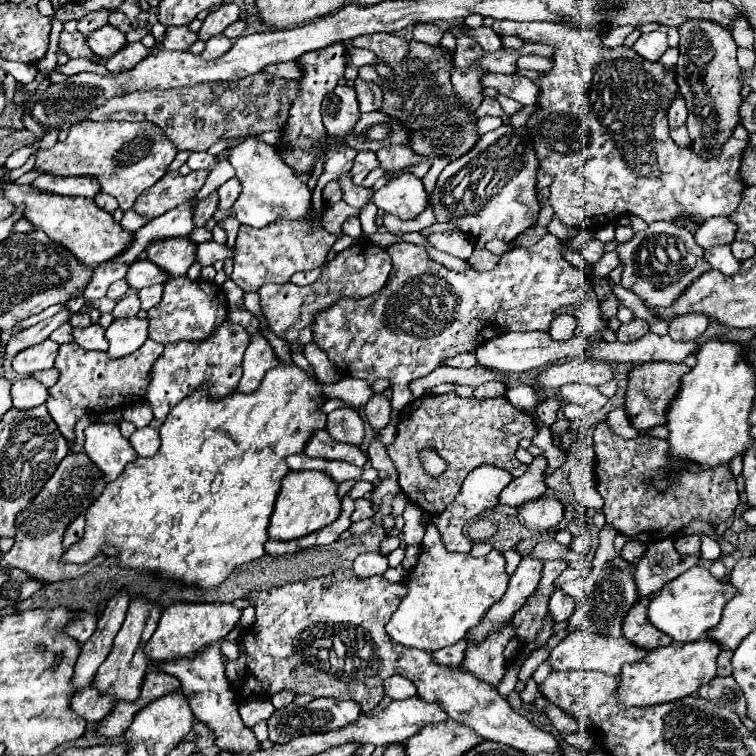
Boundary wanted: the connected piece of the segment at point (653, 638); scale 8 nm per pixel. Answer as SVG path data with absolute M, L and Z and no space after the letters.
M640 597L634 607L626 613L624 623L622 623L622 633L624 637L628 637L630 641L634 641L634 645L642 647L642 649L658 649L658 647L666 647L672 643L672 639L662 633L660 629L656 629L648 617L646 617L646 607L650 603L650 597Z

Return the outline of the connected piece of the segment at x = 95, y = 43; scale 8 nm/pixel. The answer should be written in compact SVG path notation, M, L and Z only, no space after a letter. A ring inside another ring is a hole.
M104 25L102 29L94 31L88 37L88 47L92 49L94 55L98 55L100 59L110 59L112 55L116 55L124 45L128 45L126 35L118 29L112 29L110 25Z

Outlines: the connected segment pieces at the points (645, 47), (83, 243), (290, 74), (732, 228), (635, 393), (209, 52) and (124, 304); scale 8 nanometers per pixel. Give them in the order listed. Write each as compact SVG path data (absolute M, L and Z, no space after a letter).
M658 29L658 31L652 31L652 33L640 35L640 39L636 41L634 49L644 59L658 61L664 55L664 51L668 49L668 35L666 35L664 29Z
M10 181L4 185L4 193L6 193L6 199L12 201L14 205L26 205L24 217L36 229L42 229L48 237L52 237L60 245L66 245L66 249L70 249L78 257L78 261L82 261L84 265L96 267L100 263L112 261L114 257L122 255L134 241L132 233L124 231L120 227L120 223L114 221L112 213L94 205L94 199L34 193L34 189L30 189L30 185L16 185Z
M286 61L286 63L274 63L274 65L268 65L264 67L266 73L272 73L272 75L278 75L282 79L298 79L302 77L302 71L298 69L296 61Z
M712 217L696 229L694 237L702 249L710 249L716 245L730 245L734 241L736 229L738 227L730 217Z
M646 363L646 365L638 365L632 369L630 385L626 391L626 411L630 415L632 425L638 431L648 431L648 429L666 425L666 409L674 401L682 385L682 377L688 371L690 367L684 363Z
M216 35L216 37L212 37L212 39L206 43L206 49L204 49L204 53L202 53L202 59L206 59L206 61L218 59L218 57L222 57L224 53L228 53L228 51L232 49L232 45L234 45L232 39L228 39L228 37L224 37L224 35Z
M130 293L130 295L126 295L126 297L122 297L118 301L118 305L112 311L112 315L118 317L118 319L120 317L134 317L138 311L140 311L140 299L138 299L136 293Z

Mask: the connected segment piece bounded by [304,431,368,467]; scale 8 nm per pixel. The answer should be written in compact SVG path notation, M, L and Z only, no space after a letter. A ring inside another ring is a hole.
M326 431L316 433L304 451L308 457L318 457L318 459L338 459L338 461L348 461L356 467L364 467L366 465L366 455L352 445L346 443L338 443L334 441Z

